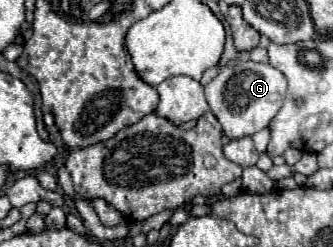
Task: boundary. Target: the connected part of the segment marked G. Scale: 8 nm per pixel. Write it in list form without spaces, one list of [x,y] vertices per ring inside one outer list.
[[[241,60],[235,66],[223,66],[221,72],[205,86],[205,96],[211,112],[223,126],[223,132],[229,138],[241,138],[253,136],[257,130],[269,126],[269,122],[281,110],[285,90],[287,90],[285,76],[277,68],[253,60]]]

